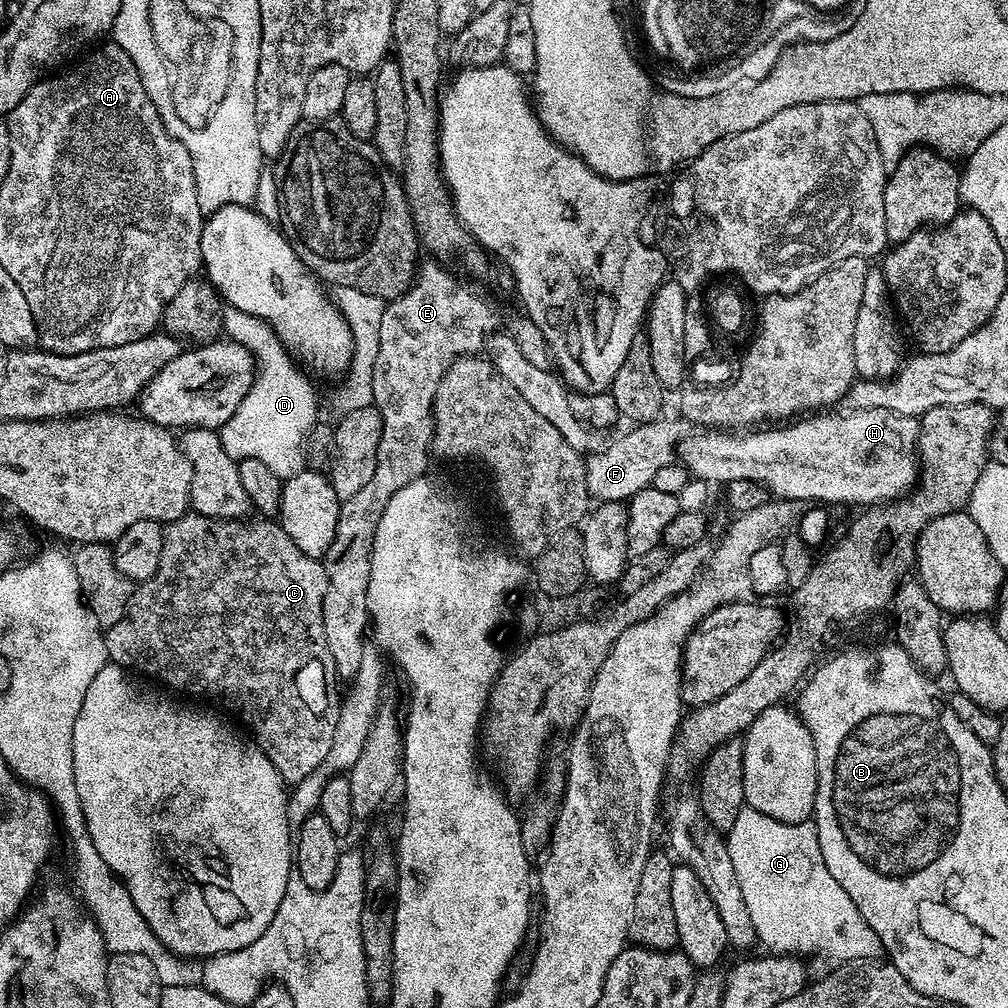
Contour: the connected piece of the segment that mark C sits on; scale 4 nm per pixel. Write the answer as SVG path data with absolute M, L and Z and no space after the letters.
M189 511L182 518L167 525L164 528L162 562L158 562L158 570L149 580L139 581L133 587L132 597L129 598L126 606L126 614L121 620L114 622L112 628L104 632L104 645L111 663L118 664L121 668L135 670L137 673L145 672L140 674L145 677L153 676L153 678L148 677L153 681L161 680L161 682L156 681L161 685L169 684L164 686L171 689L173 693L189 692L192 696L201 696L204 699L201 701L211 702L213 705L221 704L216 706L223 709L225 713L233 712L245 724L243 727L250 733L256 745L264 751L266 758L274 762L274 770L278 770L281 778L293 786L302 782L308 774L313 773L329 753L342 703L342 690L340 692L341 685L336 675L334 654L330 652L330 646L326 644L326 630L322 622L322 602L326 594L328 575L320 560L310 558L310 554L302 554L302 550L294 546L290 534L282 530L279 522L269 522L264 518L257 521L257 524L248 524L249 522L239 520L215 520L209 516L203 516L200 512Z

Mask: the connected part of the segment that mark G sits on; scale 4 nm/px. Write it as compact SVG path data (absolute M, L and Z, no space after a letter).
M746 806L738 814L738 818L734 818L734 826L730 826L730 830L726 833L726 839L730 862L734 862L734 874L738 878L738 886L742 890L742 902L746 902L746 906L750 910L750 919L754 922L756 940L759 943L764 943L768 947L765 949L769 953L797 958L813 956L818 963L825 964L823 967L828 970L838 967L838 965L844 963L846 958L850 960L875 960L885 955L884 948L874 934L874 930L870 930L870 926L862 918L862 914L854 906L854 902L850 902L850 894L846 894L846 890L842 890L842 886L838 886L838 882L834 882L834 874L830 874L830 870L826 870L826 862L822 858L822 846L818 846L818 830L811 819L794 822L793 824L778 822L774 818Z

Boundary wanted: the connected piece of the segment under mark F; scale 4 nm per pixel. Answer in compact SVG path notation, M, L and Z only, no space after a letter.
M683 418L651 420L649 424L635 425L625 436L617 438L604 449L593 451L584 464L589 497L597 501L631 500L638 490L649 487L660 467L677 463L680 443L690 434L690 425Z

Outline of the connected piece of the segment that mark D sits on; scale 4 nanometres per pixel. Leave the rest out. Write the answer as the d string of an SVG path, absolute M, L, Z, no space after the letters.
M223 307L223 333L236 344L245 345L256 360L256 378L239 403L238 410L219 429L226 454L237 462L255 458L270 466L281 480L305 469L303 445L313 424L317 423L316 392L298 371L284 344L267 320L254 318L236 307Z

